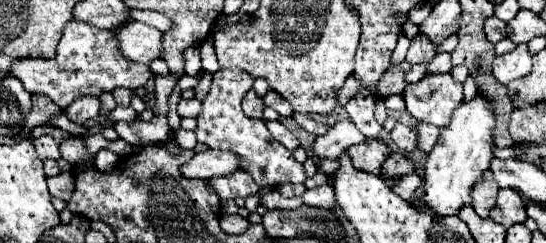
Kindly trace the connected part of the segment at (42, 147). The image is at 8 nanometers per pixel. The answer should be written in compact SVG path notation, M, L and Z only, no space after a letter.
M41 136L41 138L33 138L33 145L36 153L41 160L59 160L59 144L51 138L51 136Z

